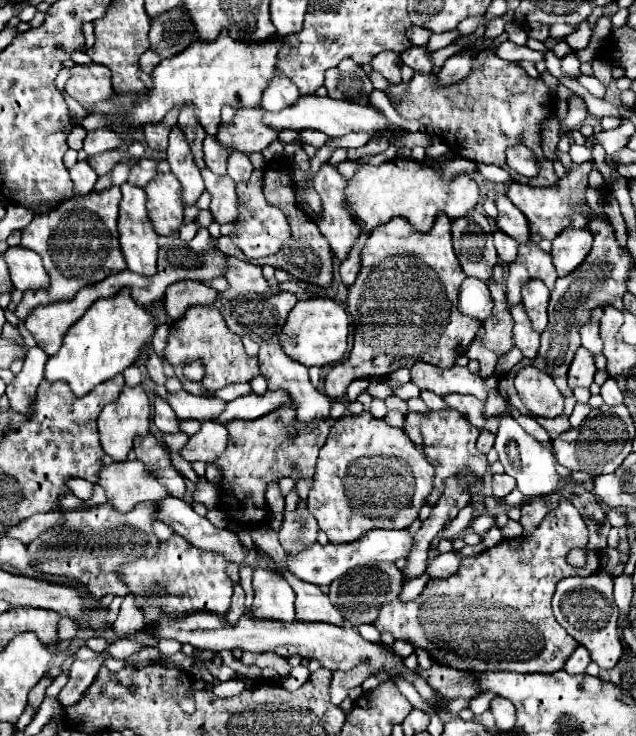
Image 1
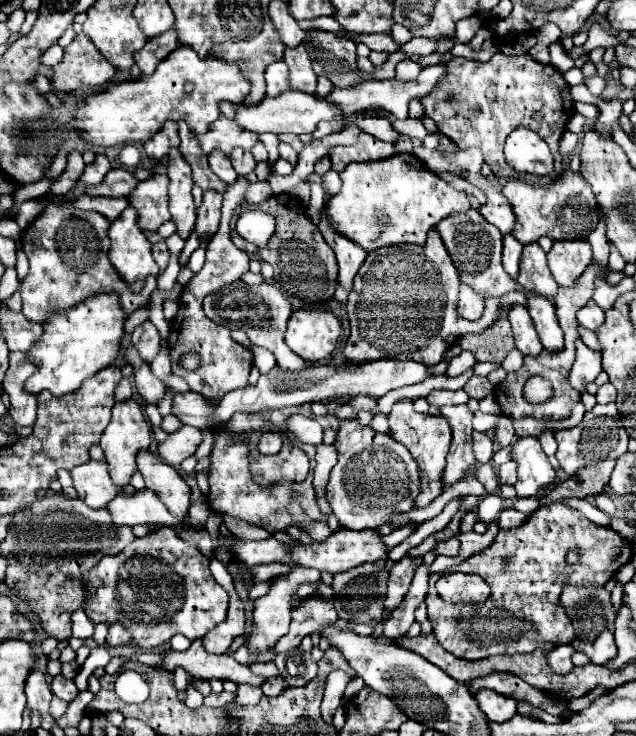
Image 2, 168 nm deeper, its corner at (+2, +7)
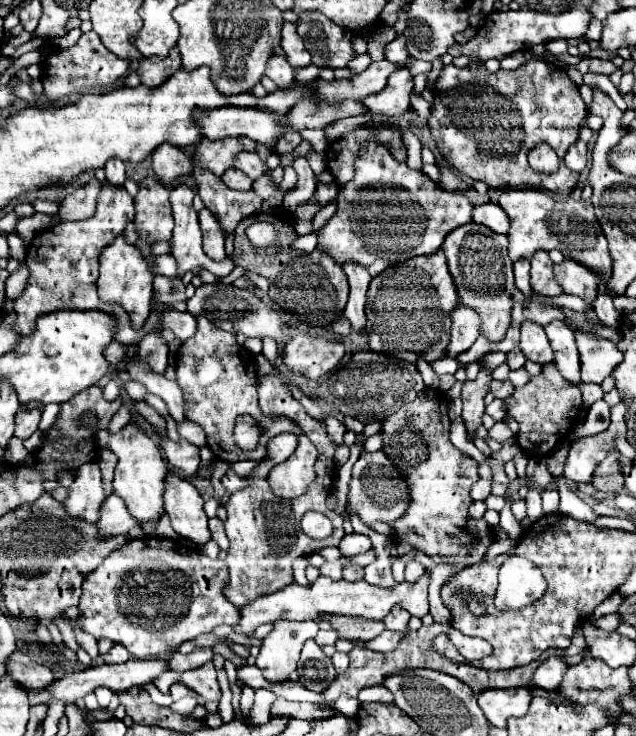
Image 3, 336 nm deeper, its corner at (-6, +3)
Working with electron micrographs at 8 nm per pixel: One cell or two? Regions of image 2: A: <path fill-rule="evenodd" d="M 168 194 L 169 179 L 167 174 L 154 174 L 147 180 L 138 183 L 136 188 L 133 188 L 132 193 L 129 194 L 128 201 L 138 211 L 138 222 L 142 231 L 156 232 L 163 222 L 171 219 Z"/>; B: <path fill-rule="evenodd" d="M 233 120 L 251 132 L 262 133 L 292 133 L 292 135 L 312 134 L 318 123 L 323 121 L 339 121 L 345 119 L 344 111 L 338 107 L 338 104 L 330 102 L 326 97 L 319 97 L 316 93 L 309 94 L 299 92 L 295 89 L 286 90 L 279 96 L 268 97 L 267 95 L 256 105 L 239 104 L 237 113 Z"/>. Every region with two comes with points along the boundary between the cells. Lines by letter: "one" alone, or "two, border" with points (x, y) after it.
A: one
B: one

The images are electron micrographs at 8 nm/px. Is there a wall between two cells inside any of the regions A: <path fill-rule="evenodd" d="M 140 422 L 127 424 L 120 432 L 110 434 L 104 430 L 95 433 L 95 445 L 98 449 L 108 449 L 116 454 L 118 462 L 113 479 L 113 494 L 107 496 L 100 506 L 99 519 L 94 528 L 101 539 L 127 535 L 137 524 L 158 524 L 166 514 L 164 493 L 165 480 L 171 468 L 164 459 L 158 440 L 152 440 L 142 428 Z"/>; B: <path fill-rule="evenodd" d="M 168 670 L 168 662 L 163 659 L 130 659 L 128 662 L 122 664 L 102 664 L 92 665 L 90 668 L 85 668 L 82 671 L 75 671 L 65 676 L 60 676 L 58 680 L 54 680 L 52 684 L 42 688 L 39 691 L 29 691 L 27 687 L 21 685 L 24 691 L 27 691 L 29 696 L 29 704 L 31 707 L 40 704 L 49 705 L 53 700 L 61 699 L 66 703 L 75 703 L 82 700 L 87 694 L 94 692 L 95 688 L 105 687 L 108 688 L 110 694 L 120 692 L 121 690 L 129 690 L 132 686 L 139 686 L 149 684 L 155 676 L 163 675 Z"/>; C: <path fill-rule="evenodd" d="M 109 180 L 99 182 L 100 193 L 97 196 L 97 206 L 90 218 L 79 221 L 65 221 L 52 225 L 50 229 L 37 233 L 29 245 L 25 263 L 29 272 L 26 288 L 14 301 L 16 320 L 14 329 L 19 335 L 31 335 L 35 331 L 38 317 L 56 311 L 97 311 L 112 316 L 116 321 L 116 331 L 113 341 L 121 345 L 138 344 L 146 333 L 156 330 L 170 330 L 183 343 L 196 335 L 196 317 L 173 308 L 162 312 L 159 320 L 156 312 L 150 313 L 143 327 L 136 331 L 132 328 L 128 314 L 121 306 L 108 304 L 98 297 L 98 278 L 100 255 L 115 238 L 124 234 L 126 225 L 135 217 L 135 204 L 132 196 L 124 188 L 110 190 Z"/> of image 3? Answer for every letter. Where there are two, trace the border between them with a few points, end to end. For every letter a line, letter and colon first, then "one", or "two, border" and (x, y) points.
A: two, border (113, 493), (119, 497), (127, 511), (139, 523)
B: one
C: one

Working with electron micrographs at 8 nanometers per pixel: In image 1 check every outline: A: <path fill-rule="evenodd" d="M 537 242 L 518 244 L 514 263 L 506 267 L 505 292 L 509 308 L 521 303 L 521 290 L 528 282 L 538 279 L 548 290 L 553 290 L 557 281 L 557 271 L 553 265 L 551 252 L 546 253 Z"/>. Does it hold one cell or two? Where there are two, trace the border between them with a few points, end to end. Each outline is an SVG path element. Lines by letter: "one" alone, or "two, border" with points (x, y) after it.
A: one

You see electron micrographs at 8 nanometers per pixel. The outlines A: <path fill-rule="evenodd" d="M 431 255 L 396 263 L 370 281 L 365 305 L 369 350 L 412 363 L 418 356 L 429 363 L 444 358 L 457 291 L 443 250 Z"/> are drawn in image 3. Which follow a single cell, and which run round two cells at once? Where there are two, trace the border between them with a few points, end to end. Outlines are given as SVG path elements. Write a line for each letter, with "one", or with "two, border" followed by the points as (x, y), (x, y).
A: one

